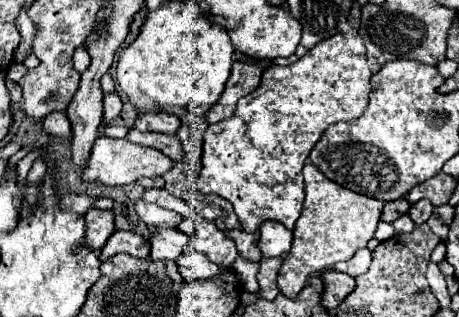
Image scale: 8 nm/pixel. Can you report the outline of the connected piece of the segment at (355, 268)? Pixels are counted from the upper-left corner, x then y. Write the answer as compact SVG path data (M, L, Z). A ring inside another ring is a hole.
M362 248L362 250L358 250L350 260L334 264L334 270L344 272L344 274L348 274L348 276L360 276L360 274L364 274L364 272L370 268L370 262L372 262L370 250L368 250L368 248Z

